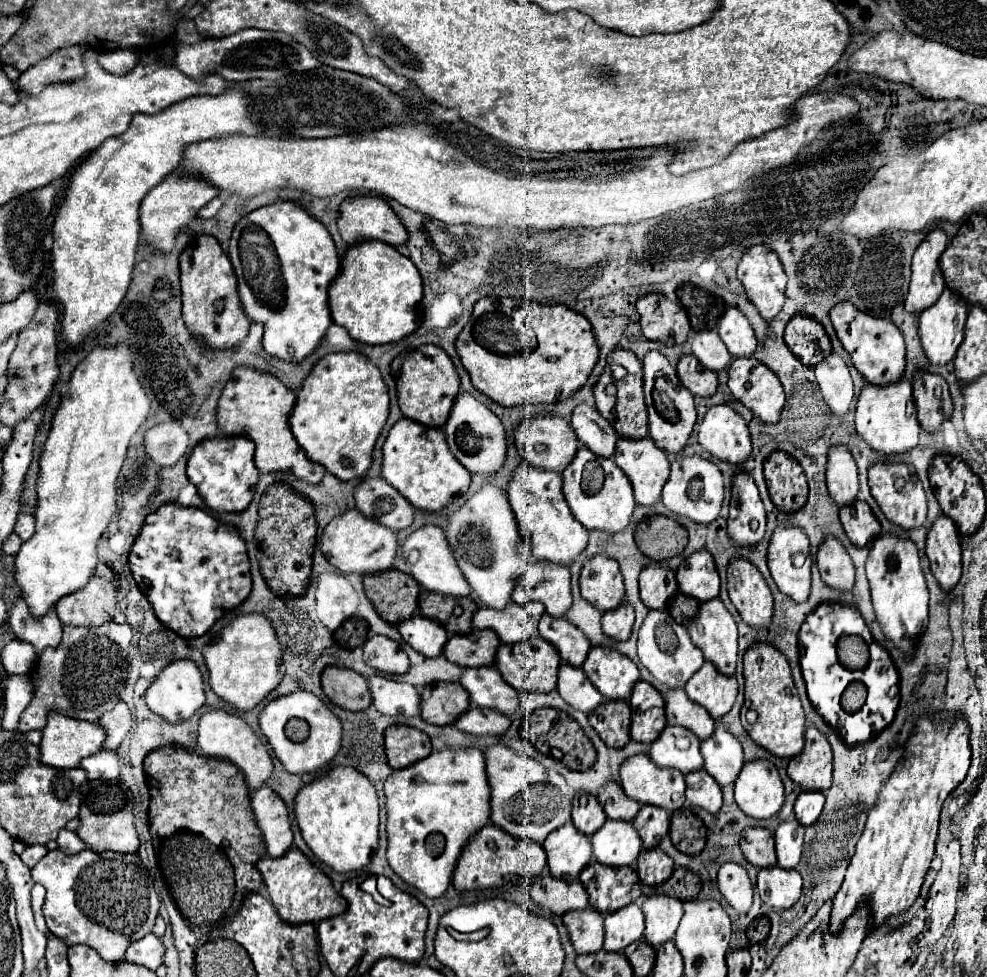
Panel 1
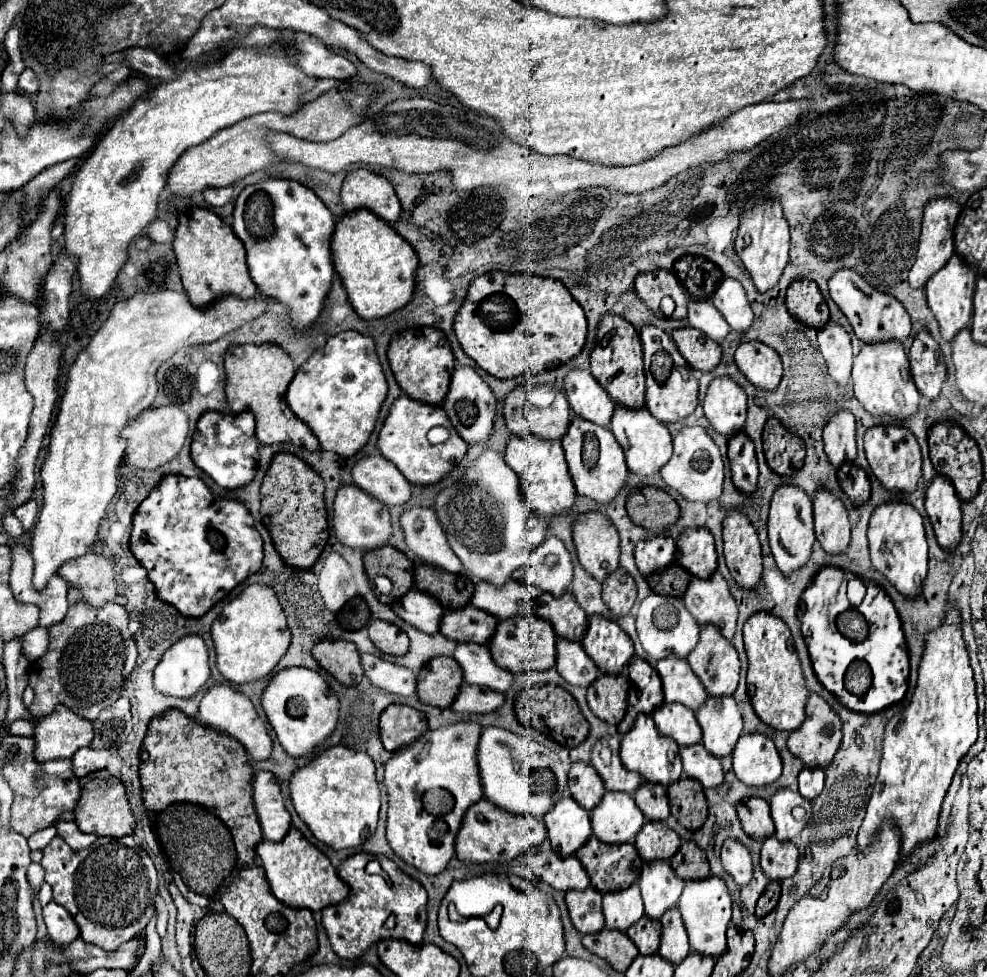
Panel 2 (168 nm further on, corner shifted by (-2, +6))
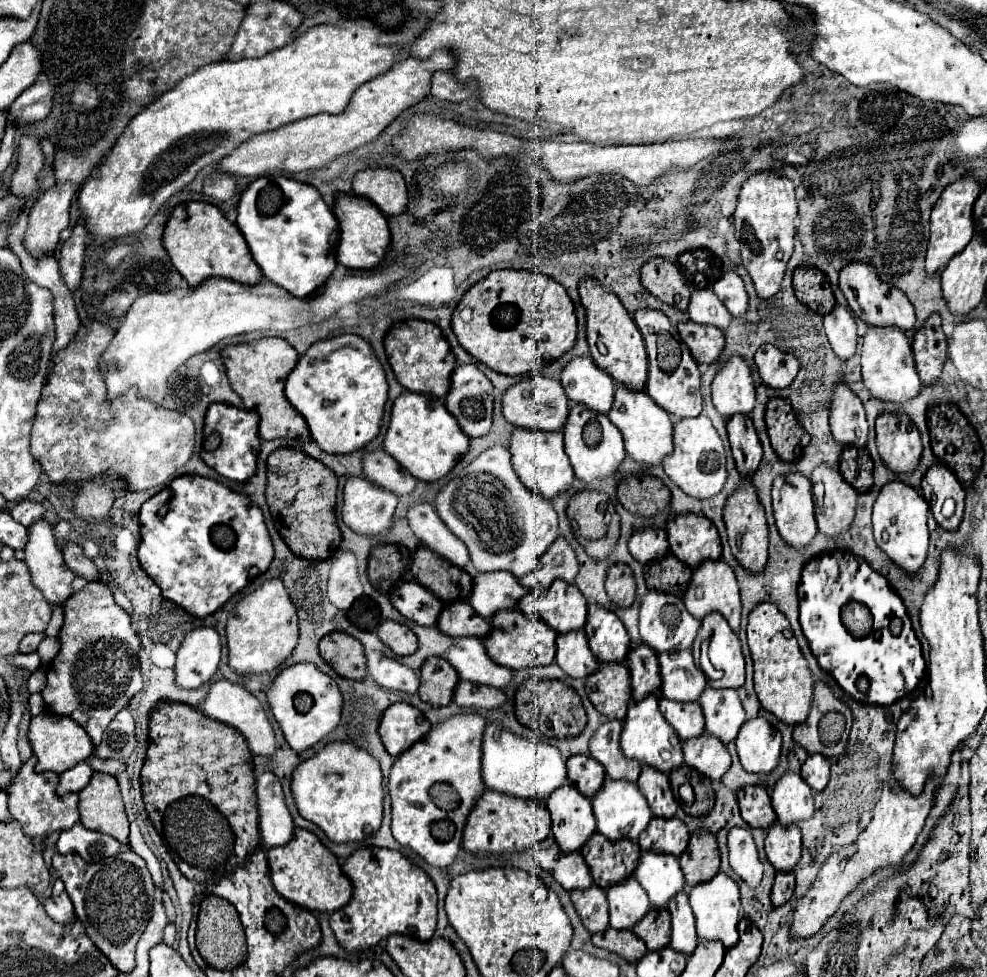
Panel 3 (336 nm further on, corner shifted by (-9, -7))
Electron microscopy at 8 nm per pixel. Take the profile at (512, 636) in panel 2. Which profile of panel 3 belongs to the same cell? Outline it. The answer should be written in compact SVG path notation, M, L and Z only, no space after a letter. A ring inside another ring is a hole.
M498 610L494 618L490 618L490 626L492 628L488 636L482 638L484 648L494 662L508 666L510 670L528 668L534 664L550 664L556 656L558 632L546 626L546 622L542 622L540 618L530 618L520 610Z

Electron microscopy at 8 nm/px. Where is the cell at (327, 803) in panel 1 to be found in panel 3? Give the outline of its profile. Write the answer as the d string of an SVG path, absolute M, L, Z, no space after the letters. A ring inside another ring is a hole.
M328 742L318 754L300 762L292 772L292 794L302 818L320 826L336 842L360 842L382 822L380 762L350 742Z

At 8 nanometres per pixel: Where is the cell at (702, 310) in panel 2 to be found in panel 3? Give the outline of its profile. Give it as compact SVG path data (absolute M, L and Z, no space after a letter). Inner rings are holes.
M696 288L692 292L688 314L690 314L690 320L698 324L712 324L712 326L718 326L720 330L726 330L730 324L730 312L718 300L712 288L704 288L704 290Z

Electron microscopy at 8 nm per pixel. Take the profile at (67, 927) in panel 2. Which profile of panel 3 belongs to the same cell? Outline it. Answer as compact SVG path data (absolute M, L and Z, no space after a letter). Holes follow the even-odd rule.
M66 892L56 896L56 898L46 898L44 908L50 914L50 918L56 918L56 922L62 922L62 924L72 922L76 918L74 910L72 910L72 900Z

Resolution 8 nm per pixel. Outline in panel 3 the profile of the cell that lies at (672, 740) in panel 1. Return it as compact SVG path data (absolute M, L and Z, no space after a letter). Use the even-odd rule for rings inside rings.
M660 698L660 710L664 718L678 732L680 740L694 738L704 730L704 714L698 702L674 702L668 698Z

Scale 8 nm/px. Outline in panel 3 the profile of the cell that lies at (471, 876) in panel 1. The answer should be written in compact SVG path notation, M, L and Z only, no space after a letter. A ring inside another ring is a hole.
M484 790L468 814L464 828L464 848L470 852L518 852L542 842L550 834L550 814L546 806L532 798L514 798L510 794L496 794Z

